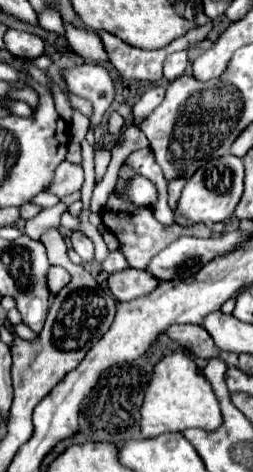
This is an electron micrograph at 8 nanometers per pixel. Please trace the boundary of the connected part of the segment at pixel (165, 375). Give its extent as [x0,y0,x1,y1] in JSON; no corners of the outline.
[141,352,223,438]

